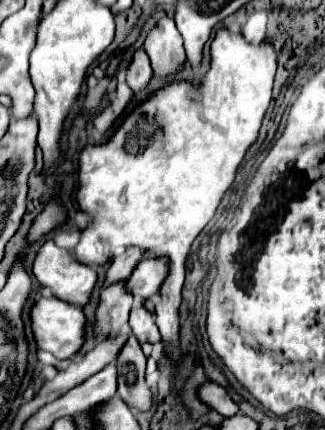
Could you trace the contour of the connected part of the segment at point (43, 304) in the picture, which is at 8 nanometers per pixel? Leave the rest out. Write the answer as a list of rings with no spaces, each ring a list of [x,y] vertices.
[[[41,297],[31,311],[31,319],[33,319],[33,335],[37,339],[39,349],[53,353],[59,361],[73,359],[81,351],[83,337],[85,337],[85,321],[87,321],[81,307],[69,305],[55,297],[51,299]]]

